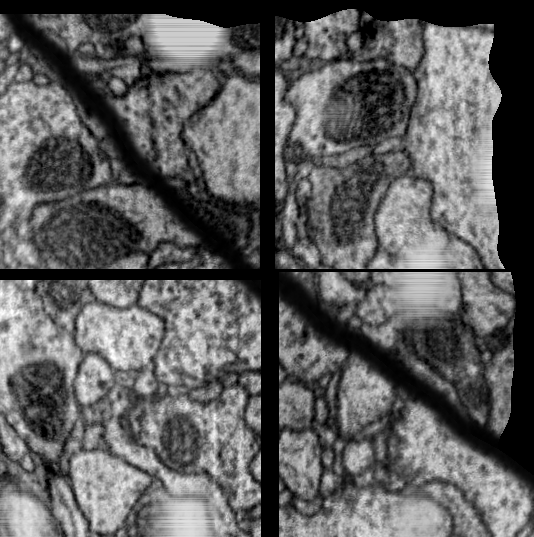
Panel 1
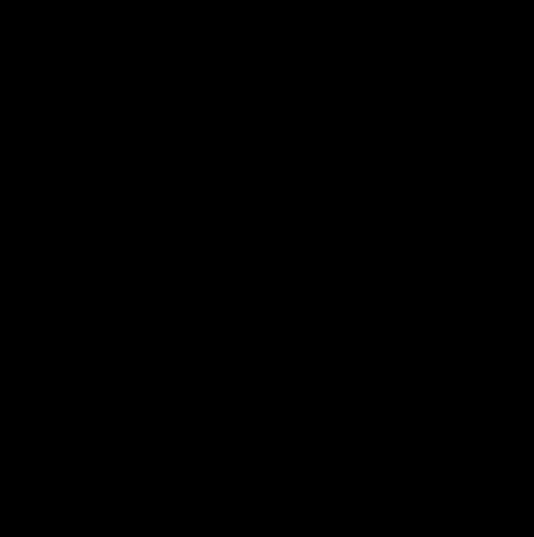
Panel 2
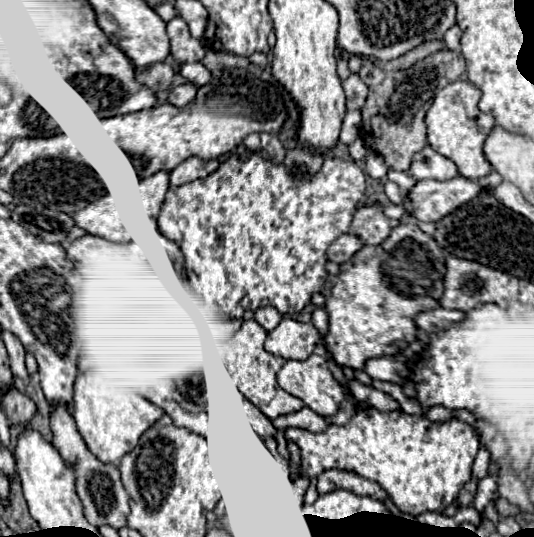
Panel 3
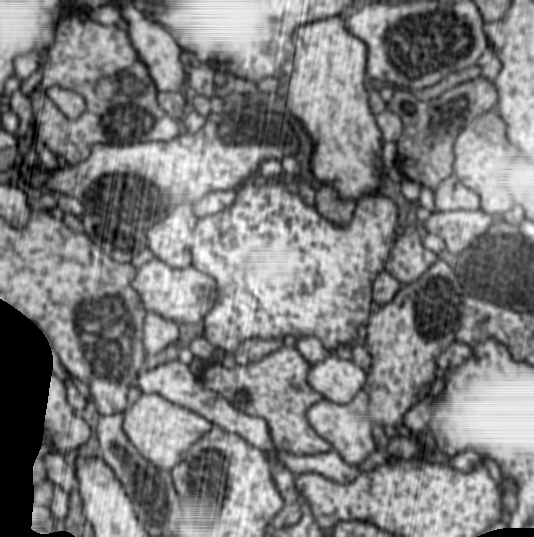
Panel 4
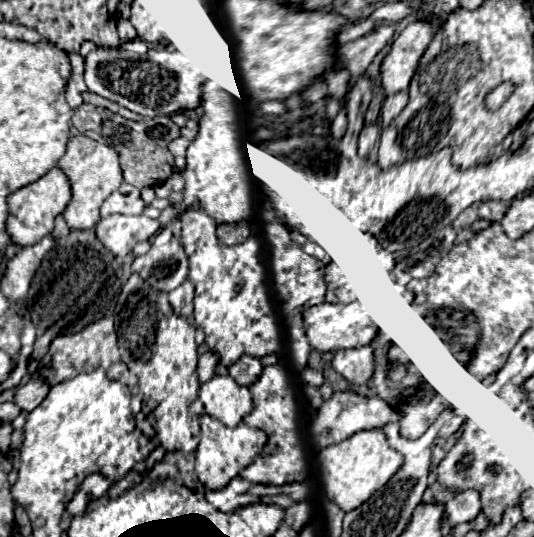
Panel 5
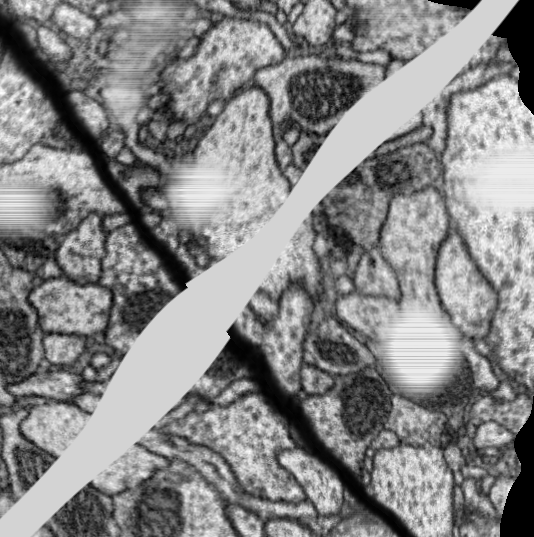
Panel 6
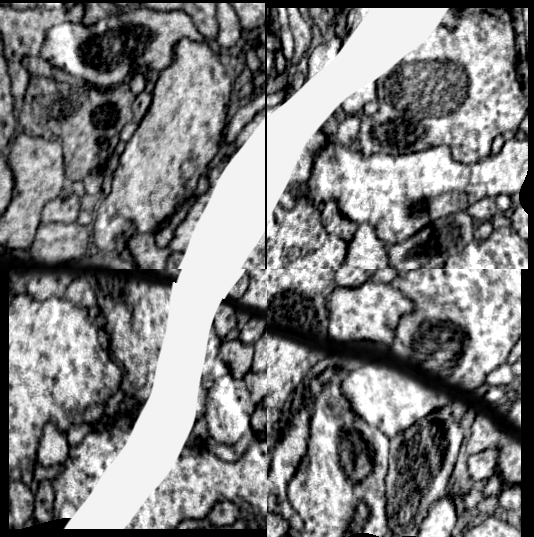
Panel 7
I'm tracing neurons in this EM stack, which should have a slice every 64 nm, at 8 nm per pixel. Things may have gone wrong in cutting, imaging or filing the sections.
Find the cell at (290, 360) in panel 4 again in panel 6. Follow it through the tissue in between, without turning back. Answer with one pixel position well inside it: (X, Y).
(251, 431)

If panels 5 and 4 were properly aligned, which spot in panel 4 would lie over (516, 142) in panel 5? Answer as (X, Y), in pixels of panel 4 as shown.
(33, 143)

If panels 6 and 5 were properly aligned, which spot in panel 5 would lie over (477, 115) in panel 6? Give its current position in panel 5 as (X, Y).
(31, 76)

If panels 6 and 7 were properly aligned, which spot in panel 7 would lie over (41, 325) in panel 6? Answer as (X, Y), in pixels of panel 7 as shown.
(390, 329)

